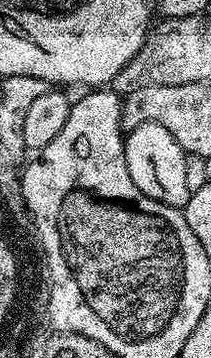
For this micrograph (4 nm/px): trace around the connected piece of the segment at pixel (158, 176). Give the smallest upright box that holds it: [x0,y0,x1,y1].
[125,121,190,209]

